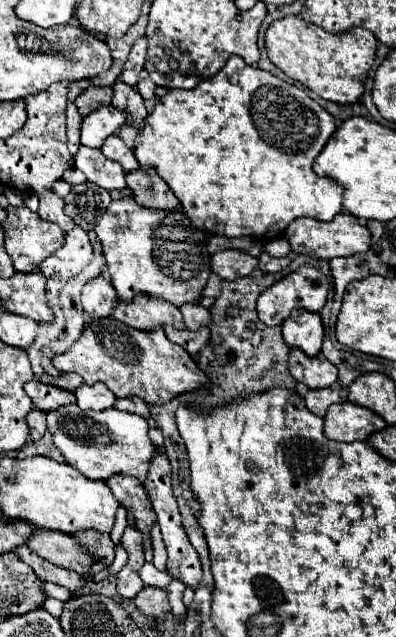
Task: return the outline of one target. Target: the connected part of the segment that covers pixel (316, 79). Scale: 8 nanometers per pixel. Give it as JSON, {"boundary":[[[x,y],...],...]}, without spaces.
{"boundary":[[[284,16],[268,26],[266,52],[286,76],[308,86],[320,98],[336,104],[354,104],[364,92],[364,80],[374,62],[376,36],[366,28],[350,28],[340,34],[330,34],[300,16]]]}

